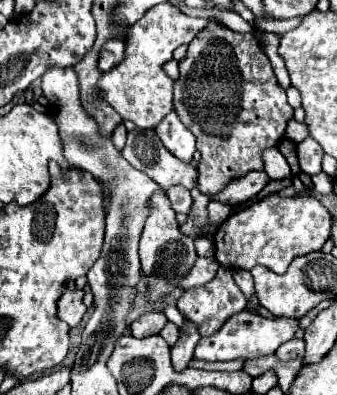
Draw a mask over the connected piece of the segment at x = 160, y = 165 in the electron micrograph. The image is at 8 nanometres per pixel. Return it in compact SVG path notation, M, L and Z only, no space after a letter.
M133 129L127 133L127 143L123 147L123 157L139 171L147 173L163 189L171 185L193 187L197 179L197 169L191 163L175 159L157 137L155 129Z

